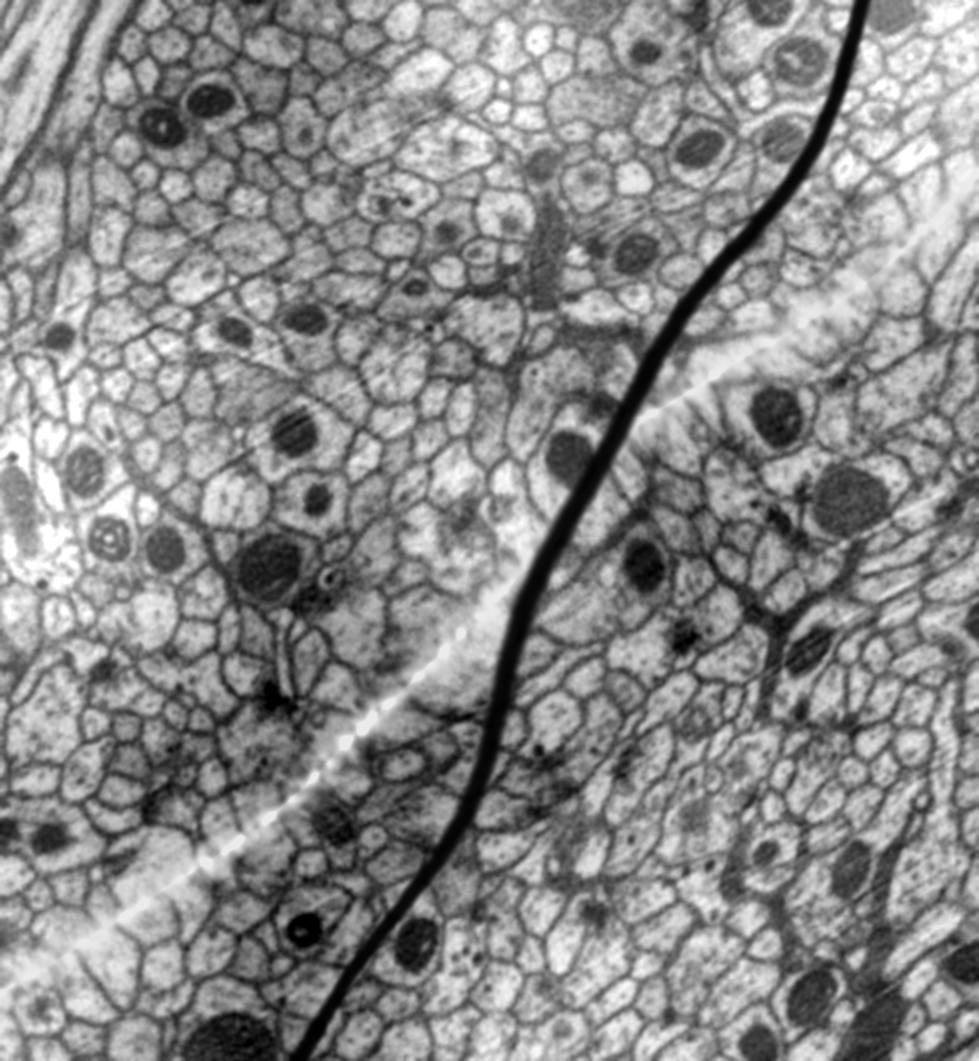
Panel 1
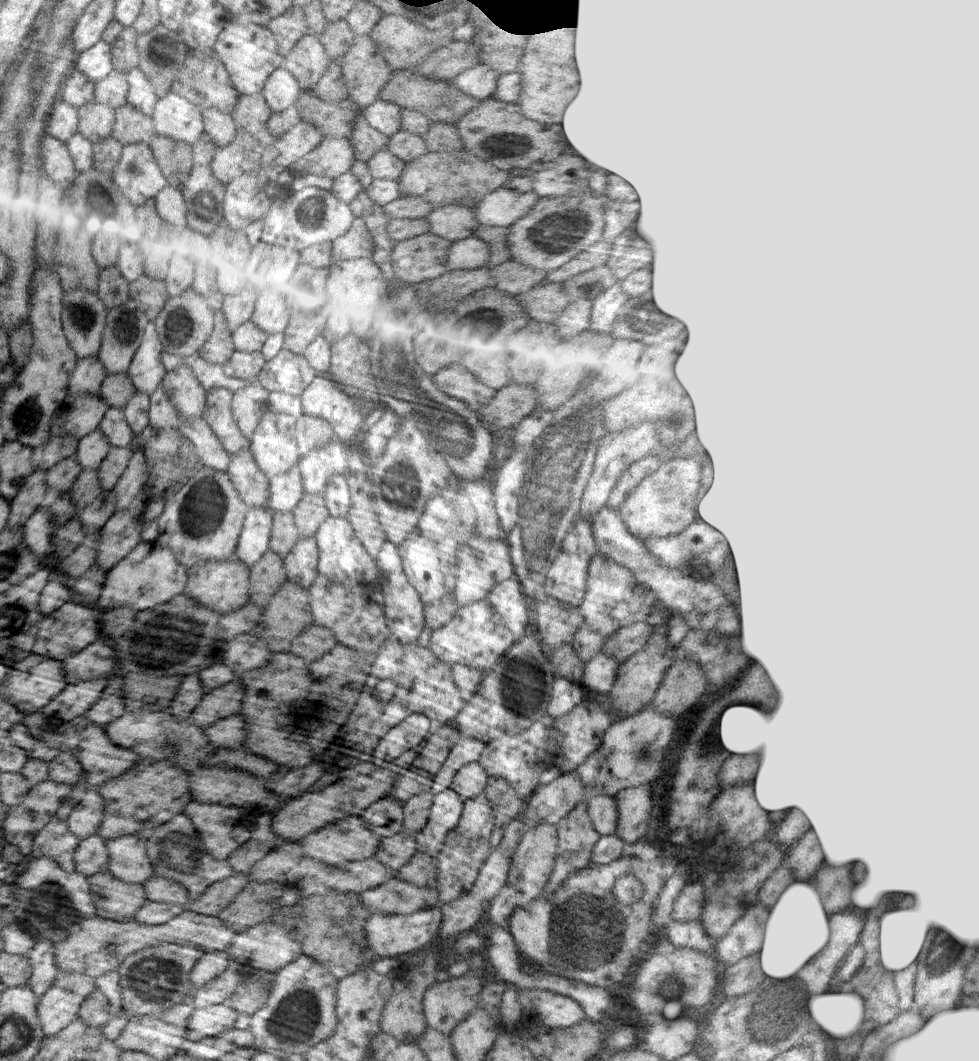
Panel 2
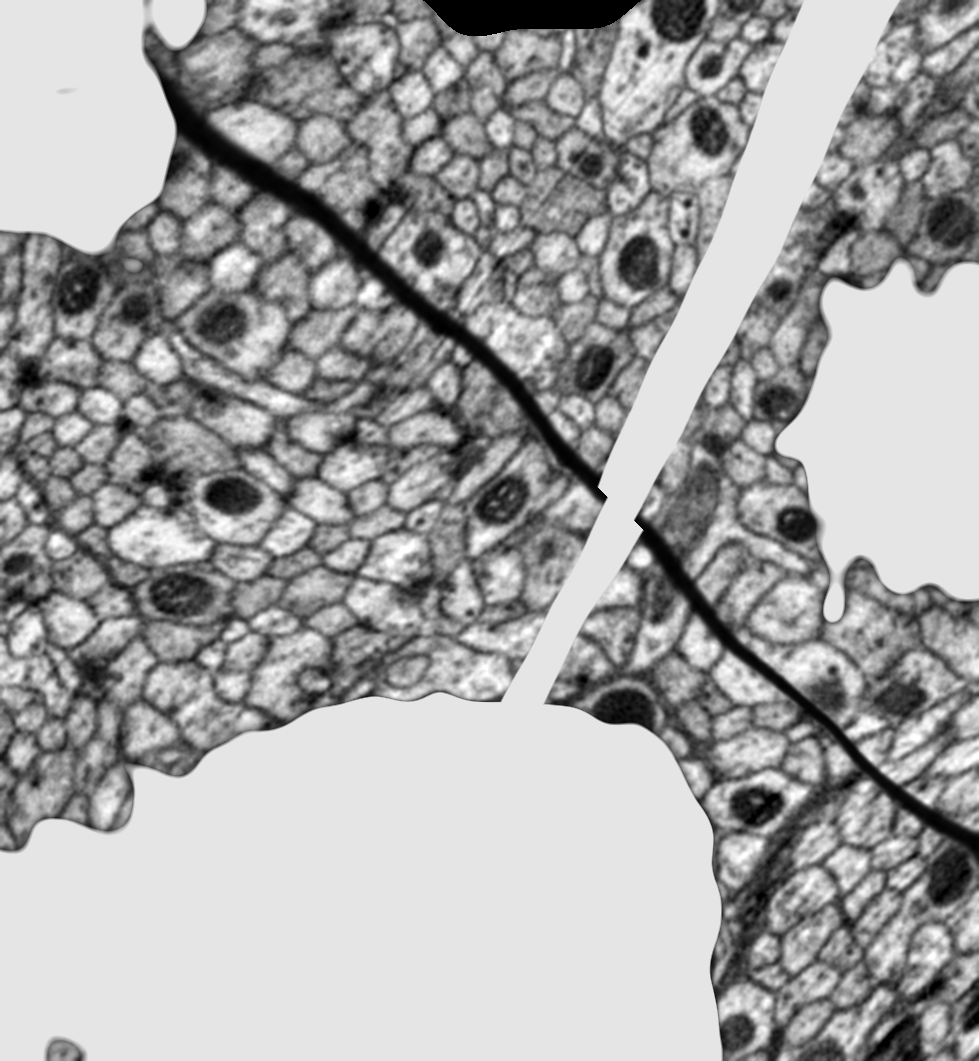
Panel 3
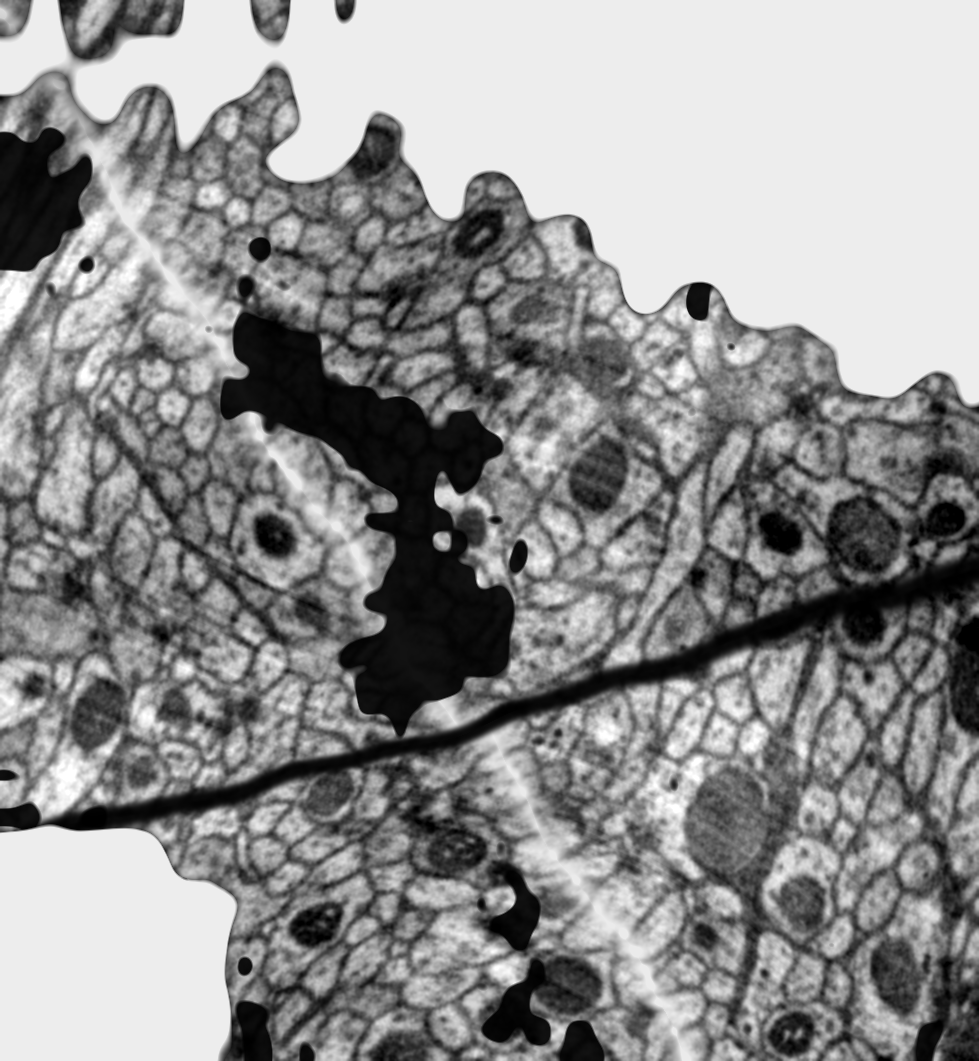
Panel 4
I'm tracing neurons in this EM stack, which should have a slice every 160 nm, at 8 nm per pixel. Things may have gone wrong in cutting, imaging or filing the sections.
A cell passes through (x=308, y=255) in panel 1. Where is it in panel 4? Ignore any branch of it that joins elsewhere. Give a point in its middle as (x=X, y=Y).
(x=334, y=315)

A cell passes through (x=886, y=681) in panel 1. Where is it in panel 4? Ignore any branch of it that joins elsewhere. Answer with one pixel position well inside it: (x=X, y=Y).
(x=892, y=740)

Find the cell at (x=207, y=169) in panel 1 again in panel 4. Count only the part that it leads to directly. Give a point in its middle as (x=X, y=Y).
(x=271, y=204)

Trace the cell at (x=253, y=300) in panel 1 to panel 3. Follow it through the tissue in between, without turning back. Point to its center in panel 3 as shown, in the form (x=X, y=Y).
(x=244, y=425)

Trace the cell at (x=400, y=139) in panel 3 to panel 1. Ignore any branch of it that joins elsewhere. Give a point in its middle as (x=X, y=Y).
(x=360, y=39)

